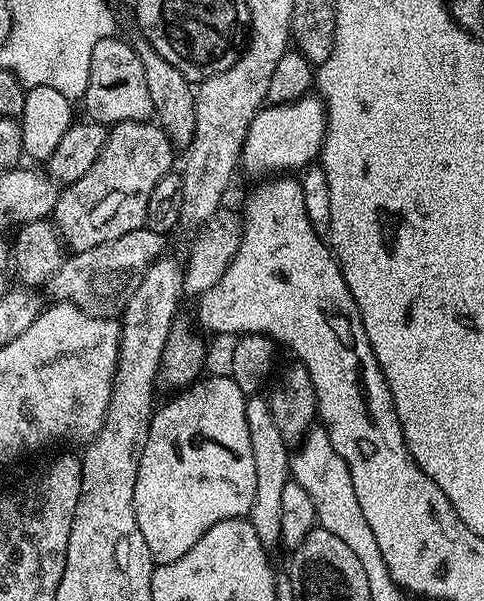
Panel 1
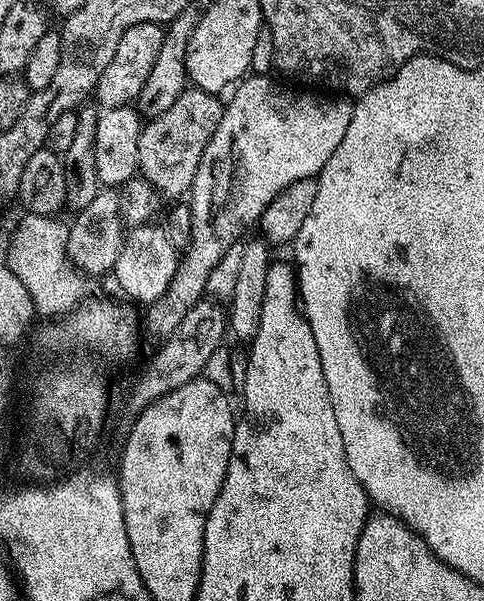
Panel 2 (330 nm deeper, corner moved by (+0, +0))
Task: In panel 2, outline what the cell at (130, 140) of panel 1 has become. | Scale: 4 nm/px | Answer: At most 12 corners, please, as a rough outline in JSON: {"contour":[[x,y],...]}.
{"contour":[[189,86],[141,127],[138,172],[161,197],[191,193],[222,122]]}

